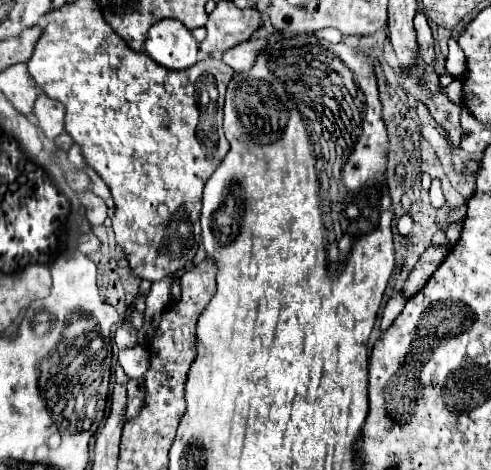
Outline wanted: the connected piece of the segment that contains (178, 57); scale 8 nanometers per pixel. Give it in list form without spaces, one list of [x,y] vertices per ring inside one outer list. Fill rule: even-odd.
[[[160,20],[148,30],[146,54],[168,70],[186,70],[198,62],[198,42],[180,20]]]

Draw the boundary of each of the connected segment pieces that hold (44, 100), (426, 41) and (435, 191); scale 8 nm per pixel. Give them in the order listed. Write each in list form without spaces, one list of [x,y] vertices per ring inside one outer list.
[[[38,94],[34,104],[34,114],[38,124],[48,140],[54,140],[64,132],[64,104],[48,98],[46,94]]]
[[[418,12],[414,16],[414,28],[416,28],[416,42],[418,42],[418,52],[420,52],[420,58],[426,62],[426,64],[434,64],[434,38],[432,38],[432,32],[430,32],[430,26],[428,26],[428,20],[422,12]]]
[[[437,178],[432,180],[429,194],[431,197],[431,205],[433,207],[439,208],[445,204],[446,199],[443,195],[440,181]]]

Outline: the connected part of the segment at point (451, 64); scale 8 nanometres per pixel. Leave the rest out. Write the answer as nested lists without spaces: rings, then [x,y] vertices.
[[[450,38],[450,54],[446,58],[446,74],[450,74],[454,80],[460,80],[466,72],[466,58],[462,48],[456,44],[456,38]]]

